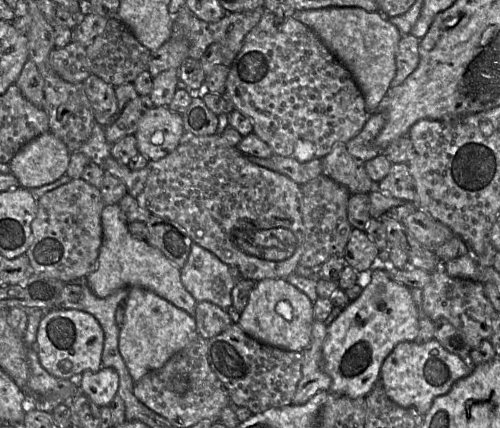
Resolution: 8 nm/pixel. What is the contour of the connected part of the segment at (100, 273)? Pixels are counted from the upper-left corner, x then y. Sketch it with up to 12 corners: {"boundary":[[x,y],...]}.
{"boundary":[[105,204],[97,267],[85,278],[106,298],[139,286],[194,317],[181,269],[130,233]]}

